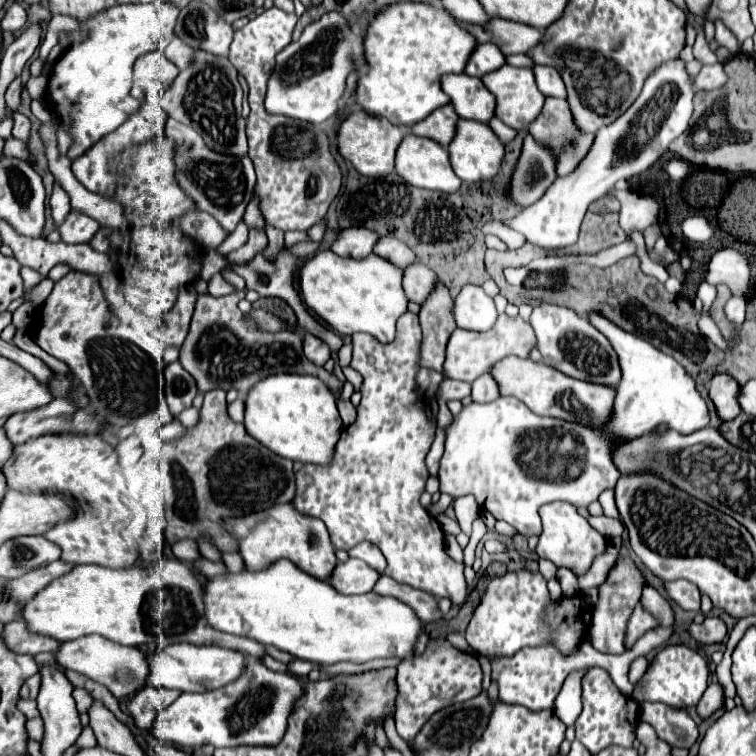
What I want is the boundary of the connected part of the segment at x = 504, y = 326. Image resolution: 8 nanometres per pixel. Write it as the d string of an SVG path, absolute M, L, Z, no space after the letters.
M506 314L498 316L498 322L494 328L488 332L472 332L472 330L462 330L456 328L448 340L446 348L446 362L444 362L444 376L452 380L464 380L464 382L474 382L480 378L484 372L492 370L500 358L506 356L518 356L518 358L528 358L530 350L536 346L536 336L534 330L528 322L524 322L520 316L510 318Z

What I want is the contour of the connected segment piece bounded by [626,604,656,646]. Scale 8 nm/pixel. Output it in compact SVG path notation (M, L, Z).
M640 604L636 606L632 618L630 618L630 624L628 624L628 646L632 646L632 640L638 640L648 628L654 628L656 626L656 620L650 612L646 612Z

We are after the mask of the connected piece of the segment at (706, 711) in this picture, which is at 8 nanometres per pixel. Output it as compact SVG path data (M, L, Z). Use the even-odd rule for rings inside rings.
M710 684L704 692L704 696L700 698L698 702L698 714L702 718L708 718L712 716L720 706L724 704L724 692L722 692L722 686L720 684Z

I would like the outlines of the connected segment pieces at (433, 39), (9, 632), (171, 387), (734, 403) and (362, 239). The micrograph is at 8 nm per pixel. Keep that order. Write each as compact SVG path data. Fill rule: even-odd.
M420 2L388 6L368 26L364 38L368 66L358 80L356 102L366 112L388 118L392 124L412 126L450 102L440 86L440 78L444 74L462 74L476 46L476 38L442 6Z
M10 622L4 626L2 638L6 642L6 646L16 652L16 654L40 654L40 652L54 652L56 646L60 646L60 642L56 642L54 638L48 636L40 636L40 634L32 634L24 622Z
M178 360L168 364L164 374L166 374L166 400L172 416L178 416L184 408L192 406L198 394L198 386L196 380L180 366Z
M716 374L712 378L710 398L716 404L718 416L722 420L732 420L738 414L742 414L738 394L740 394L740 384L736 380L732 380L728 374Z
M346 228L340 232L338 240L332 244L332 252L336 252L338 256L360 260L372 254L378 238L380 236L376 232L366 230L366 228Z

